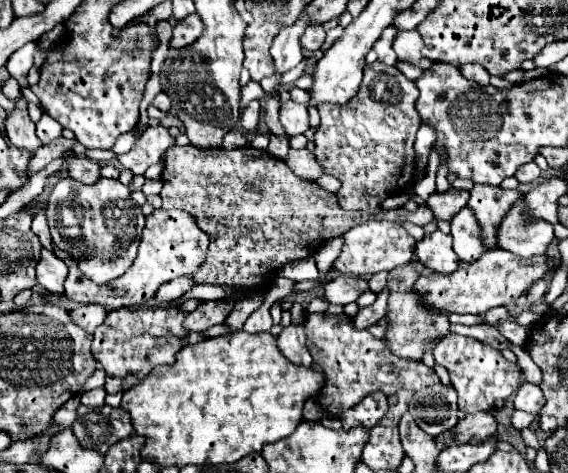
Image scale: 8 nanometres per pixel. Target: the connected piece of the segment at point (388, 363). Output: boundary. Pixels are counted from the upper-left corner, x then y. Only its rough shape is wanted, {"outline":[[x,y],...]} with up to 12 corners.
{"outline":[[308,313],[324,369],[318,403],[340,417],[368,393],[438,383],[346,315]]}

